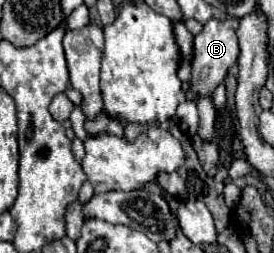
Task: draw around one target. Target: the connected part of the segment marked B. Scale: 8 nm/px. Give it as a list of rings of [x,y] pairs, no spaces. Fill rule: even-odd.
[[[229,17],[225,21],[211,19],[203,25],[203,31],[195,37],[193,61],[191,61],[191,89],[195,93],[195,99],[213,95],[215,87],[219,83],[223,83],[229,67],[233,63],[237,63],[237,57],[239,57],[239,43],[237,43],[237,35],[235,35],[237,25],[239,25],[239,19],[233,19],[233,17]]]

